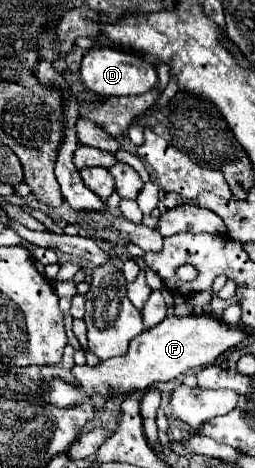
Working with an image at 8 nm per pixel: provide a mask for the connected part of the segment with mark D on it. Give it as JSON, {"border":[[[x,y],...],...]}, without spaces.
{"border":[[[95,46],[87,50],[81,60],[79,80],[97,96],[131,96],[131,94],[145,94],[157,86],[157,72],[155,66],[143,60],[137,54],[115,50],[107,46]]]}

